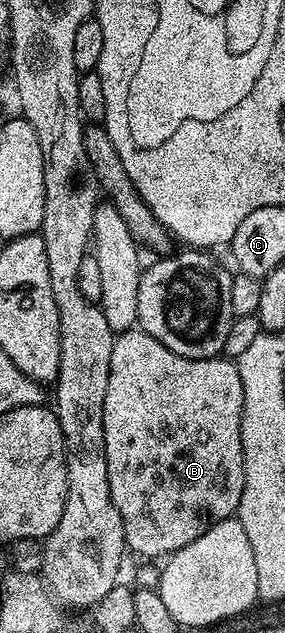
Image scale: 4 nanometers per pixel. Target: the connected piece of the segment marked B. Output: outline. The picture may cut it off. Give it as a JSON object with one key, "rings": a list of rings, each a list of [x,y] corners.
{"rings":[[[131,329],[123,331],[115,338],[112,345],[112,365],[108,369],[108,393],[104,397],[104,453],[108,457],[108,485],[112,489],[112,501],[116,505],[116,509],[120,509],[120,521],[124,521],[124,537],[126,538],[127,548],[131,552],[142,555],[143,560],[158,561],[163,557],[169,557],[175,551],[184,549],[184,545],[188,545],[192,541],[196,541],[196,537],[200,537],[210,527],[211,523],[218,523],[221,519],[231,518],[237,512],[240,505],[240,493],[244,493],[244,453],[242,452],[242,410],[244,409],[244,385],[240,385],[240,373],[235,360],[227,357],[215,357],[212,359],[189,359],[188,357],[180,357],[180,353],[172,353],[172,349],[168,349],[164,345],[160,345],[160,341],[156,341],[156,337],[152,337],[141,329]]]}

